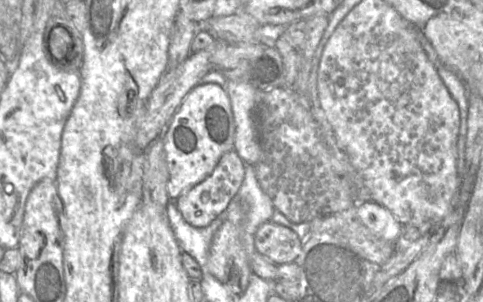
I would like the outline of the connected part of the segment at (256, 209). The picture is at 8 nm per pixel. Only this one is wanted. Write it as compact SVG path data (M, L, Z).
M244 163L244 167L245 176L243 183L237 193L237 197L246 203L247 215L243 230L243 245L250 262L250 257L254 252L256 252L254 244L256 230L261 224L272 219L276 209L269 196L261 189L255 174L254 166Z

